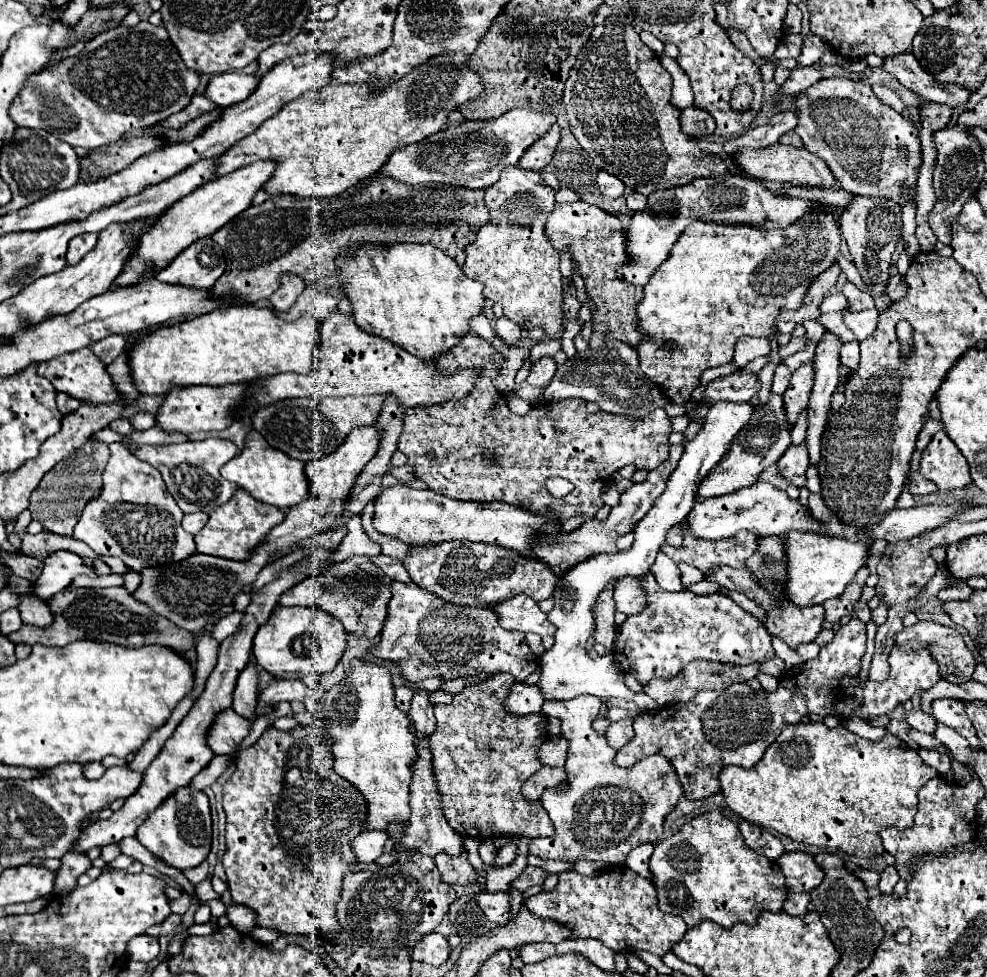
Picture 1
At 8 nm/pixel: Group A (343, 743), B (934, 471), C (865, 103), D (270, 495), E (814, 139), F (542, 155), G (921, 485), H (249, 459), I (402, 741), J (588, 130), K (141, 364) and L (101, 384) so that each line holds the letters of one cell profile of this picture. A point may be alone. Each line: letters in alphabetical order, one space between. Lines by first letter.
A I
B
C E
D H
F
G
J
K
L

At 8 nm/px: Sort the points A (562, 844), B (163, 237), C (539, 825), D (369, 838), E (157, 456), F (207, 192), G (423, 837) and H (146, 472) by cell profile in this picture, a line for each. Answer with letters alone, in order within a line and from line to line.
A
B F
C
D
E
G
H

